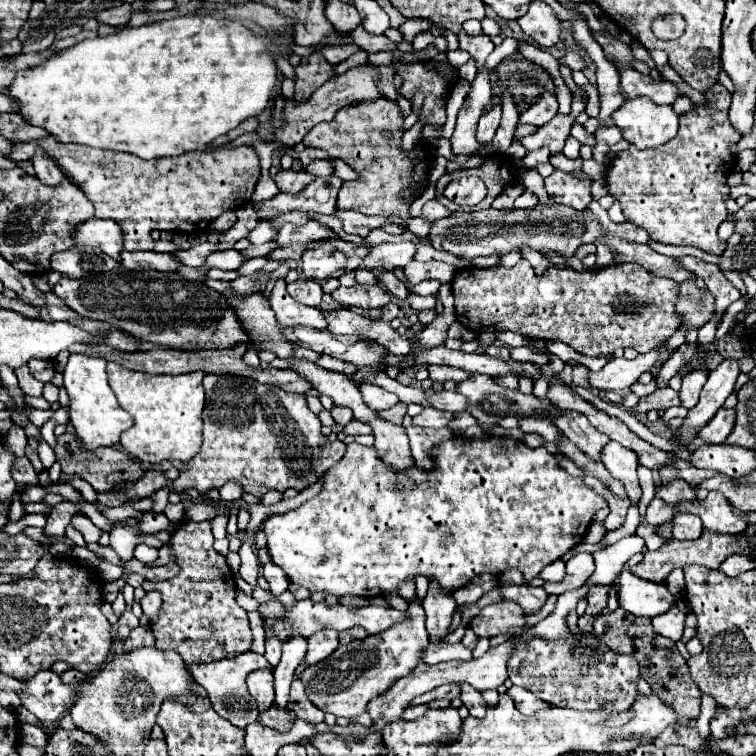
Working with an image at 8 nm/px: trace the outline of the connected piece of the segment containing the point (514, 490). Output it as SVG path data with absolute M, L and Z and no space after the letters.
M454 436L438 446L434 446L432 450L432 458L434 458L434 468L430 470L422 470L416 464L406 468L404 472L394 470L392 466L386 466L386 462L382 462L382 458L378 458L378 452L374 450L374 446L362 446L358 442L352 442L346 446L346 454L340 462L336 462L326 474L324 474L324 484L318 496L314 496L312 500L304 502L300 508L290 510L282 516L270 516L264 522L264 532L266 532L266 540L268 540L268 552L274 564L278 564L286 576L290 578L292 584L298 584L310 592L324 592L324 594L334 594L336 598L342 596L364 596L364 598L374 598L374 596L398 596L398 586L402 582L414 582L416 576L426 576L428 580L438 582L444 590L448 592L456 592L460 588L464 588L466 584L470 584L474 580L474 576L480 576L484 572L490 574L500 574L506 570L520 570L524 574L526 582L532 582L534 578L538 578L538 574L542 572L544 566L556 562L558 558L562 558L570 548L578 546L592 522L592 516L600 510L606 508L606 500L602 496L598 496L592 488L588 488L582 478L574 478L570 476L566 470L562 470L554 456L546 450L546 448L530 448L520 440L512 440L512 438L482 438L482 440L468 440L468 438L460 438Z

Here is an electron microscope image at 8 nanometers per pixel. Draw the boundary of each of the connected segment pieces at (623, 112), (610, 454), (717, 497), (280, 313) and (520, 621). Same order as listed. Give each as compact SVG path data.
M634 98L626 100L626 104L612 114L614 124L622 130L624 140L630 144L636 144L638 148L658 148L672 140L678 132L678 114L674 112L672 106L656 106L648 102L646 98Z
M612 440L604 446L600 458L602 458L604 466L610 470L610 474L624 484L630 500L638 502L642 496L642 490L640 490L638 474L636 474L636 468L638 468L636 454L632 454L630 448L624 448L622 444Z
M708 492L706 500L694 500L694 502L676 502L674 504L674 516L678 514L696 514L702 518L702 524L706 530L712 530L716 534L740 534L746 530L746 522L732 514L730 502L720 492Z
M262 272L258 276L258 286L260 286L260 292L268 298L270 302L270 308L274 310L278 322L282 326L312 326L312 328L320 328L324 330L326 328L326 320L322 316L320 310L316 308L308 308L300 302L296 302L288 292L286 292L286 282L284 278L280 278L274 288L266 294L266 286L268 286L268 278L270 278L270 272Z
M500 602L486 606L478 616L470 620L470 628L476 632L476 636L498 636L498 634L522 634L526 628L524 612L514 602Z

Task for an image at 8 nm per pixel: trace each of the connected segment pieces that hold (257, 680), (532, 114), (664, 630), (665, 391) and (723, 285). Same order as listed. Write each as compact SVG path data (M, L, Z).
M256 670L248 676L248 692L256 700L258 710L268 710L274 704L274 680L272 672Z
M542 90L538 100L520 116L522 124L532 124L532 126L544 126L548 124L558 112L558 102L554 92Z
M674 604L670 606L670 610L666 614L654 616L652 618L652 626L658 634L670 638L670 640L680 640L682 638L682 630L684 630L684 612Z
M670 386L666 388L660 388L656 392L652 392L650 396L642 398L640 404L634 408L634 412L650 412L650 410L666 410L670 406L680 406L682 400L680 400L680 394L676 390L672 390Z
M684 256L682 266L688 268L690 272L694 272L694 276L704 278L708 290L716 298L716 314L722 314L740 296L738 290L732 286L732 282L722 274L722 270L716 264L702 262L702 260L694 258L694 256Z

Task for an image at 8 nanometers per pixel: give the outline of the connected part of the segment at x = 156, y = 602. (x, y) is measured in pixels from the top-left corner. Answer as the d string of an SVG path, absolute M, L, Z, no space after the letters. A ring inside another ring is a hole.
M156 590L148 592L148 594L140 600L140 606L142 606L142 610L144 610L144 616L148 616L148 620L154 622L154 618L158 616L158 610L160 610L160 606L162 606L160 592L156 592Z

